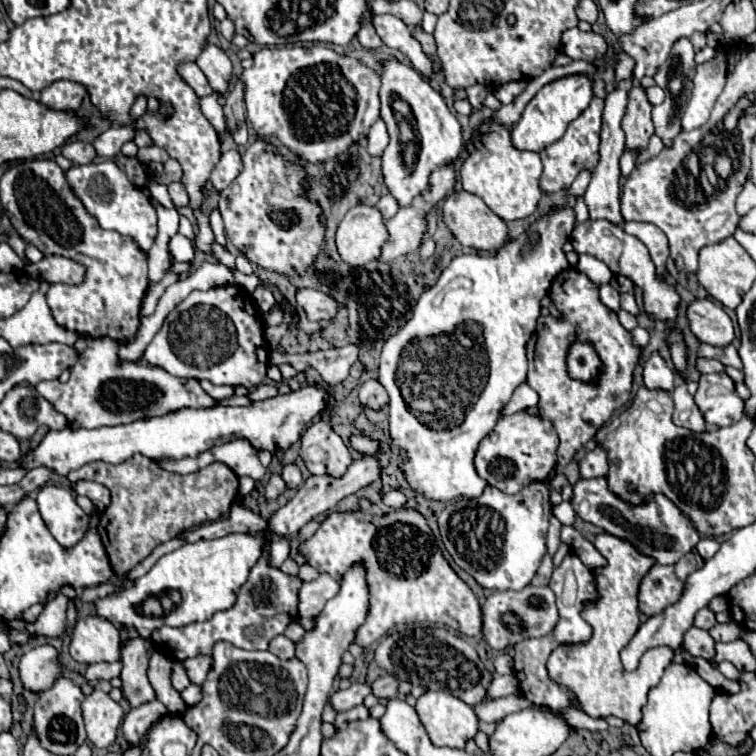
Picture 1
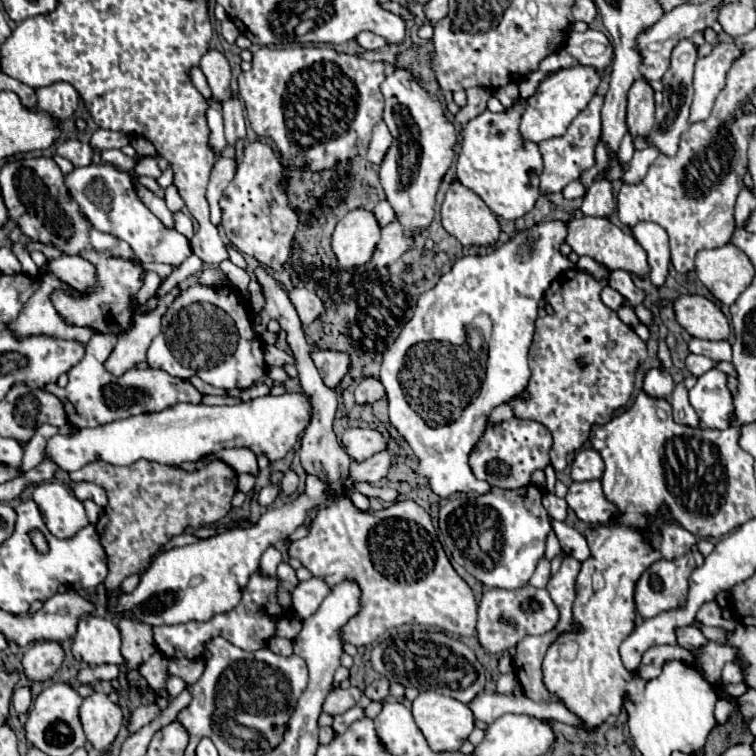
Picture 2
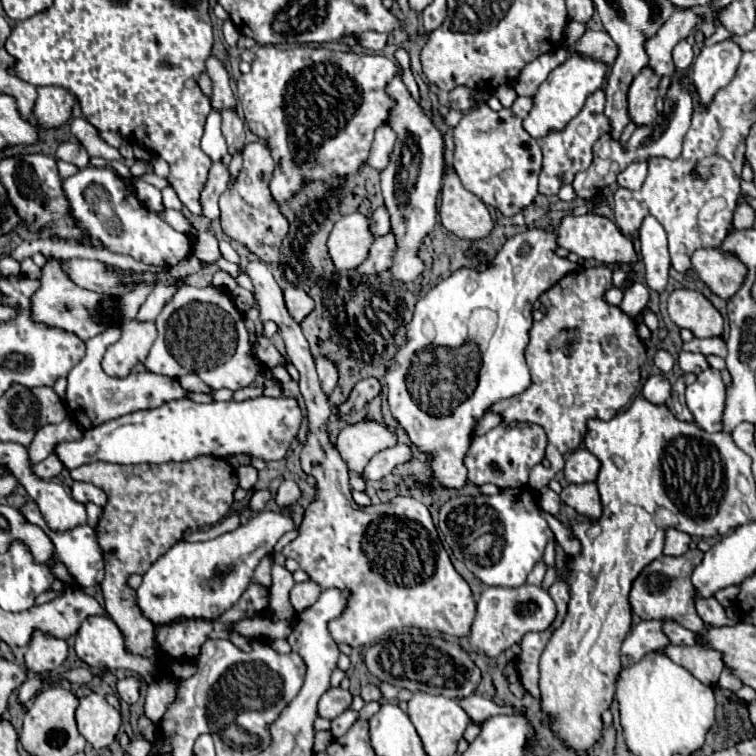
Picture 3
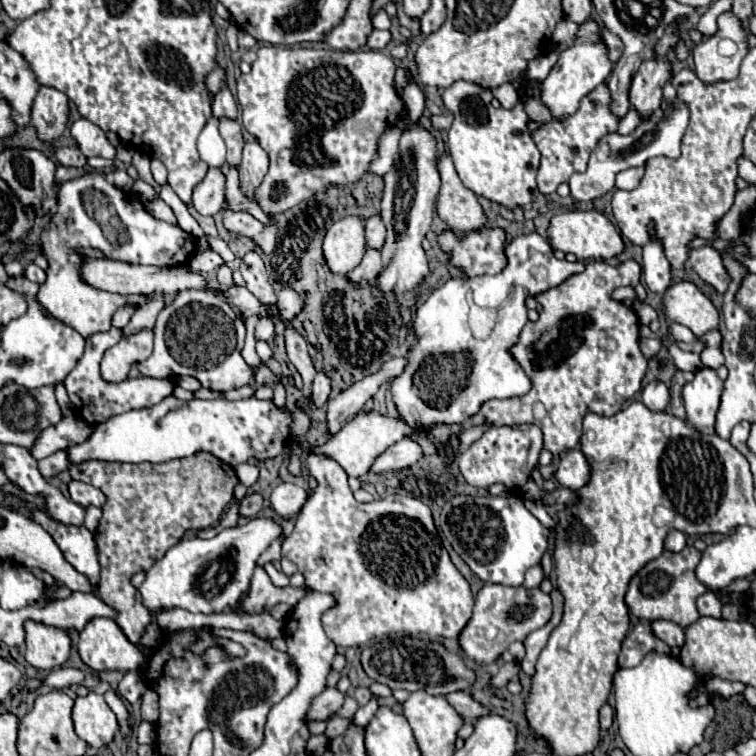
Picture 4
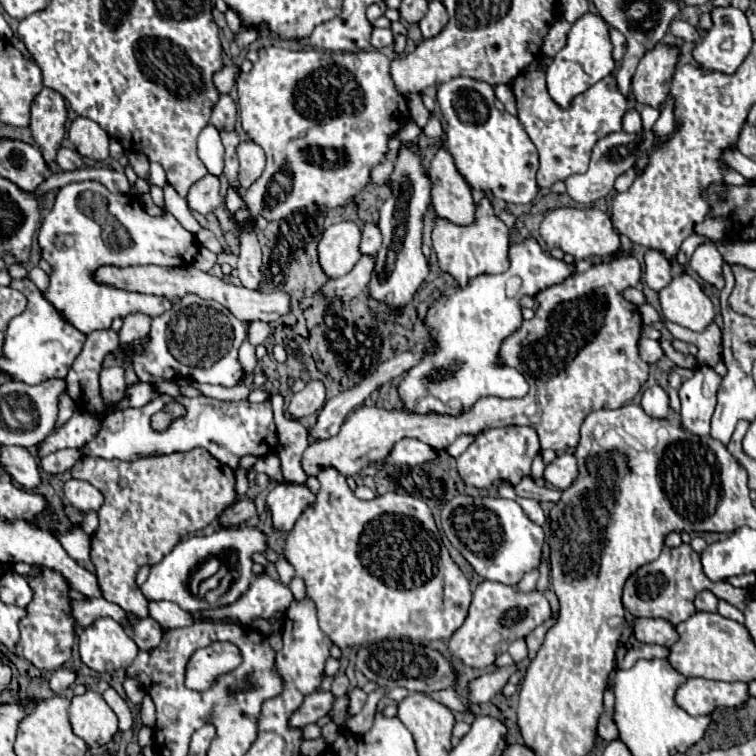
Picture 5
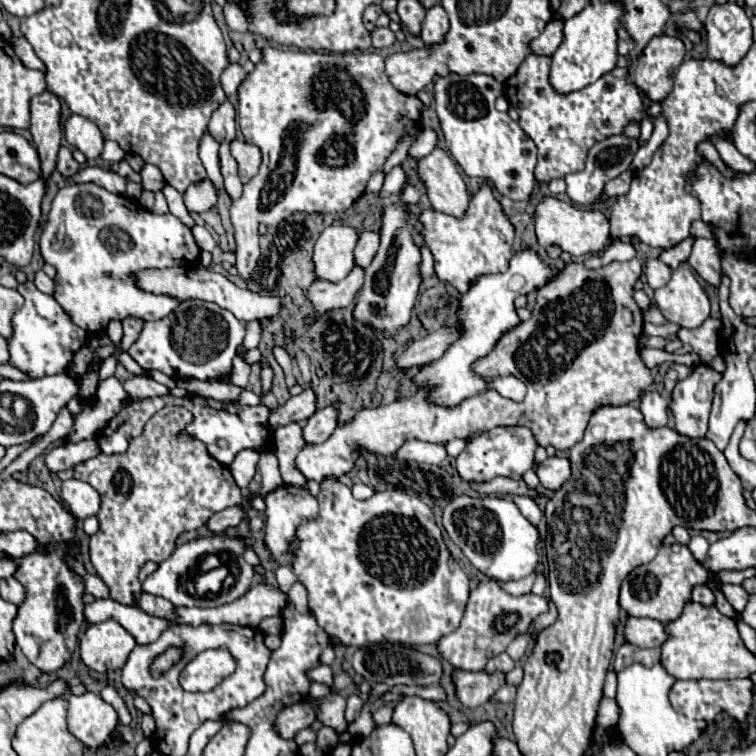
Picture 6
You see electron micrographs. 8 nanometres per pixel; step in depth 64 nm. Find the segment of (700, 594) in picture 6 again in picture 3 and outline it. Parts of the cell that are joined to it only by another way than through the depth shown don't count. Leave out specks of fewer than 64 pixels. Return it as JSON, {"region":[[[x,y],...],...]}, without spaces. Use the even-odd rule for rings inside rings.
{"region":[[[706,598],[702,602],[696,602],[696,612],[704,620],[704,624],[708,624],[708,626],[722,628],[722,626],[734,626],[736,624],[736,620],[730,620],[726,616],[724,608],[718,604],[716,598]]]}

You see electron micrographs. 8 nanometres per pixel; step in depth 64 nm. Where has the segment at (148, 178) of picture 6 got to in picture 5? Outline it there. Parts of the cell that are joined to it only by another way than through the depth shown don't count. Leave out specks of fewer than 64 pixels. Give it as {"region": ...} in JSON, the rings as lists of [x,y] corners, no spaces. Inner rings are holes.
{"region":[[[152,162],[150,164],[150,184],[156,184],[156,186],[166,186],[166,174],[164,174],[164,168],[158,164],[158,162]]]}

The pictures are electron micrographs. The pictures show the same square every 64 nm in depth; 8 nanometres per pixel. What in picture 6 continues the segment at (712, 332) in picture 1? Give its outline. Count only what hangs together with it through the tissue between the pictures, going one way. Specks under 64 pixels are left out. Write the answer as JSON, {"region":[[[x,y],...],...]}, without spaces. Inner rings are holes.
{"region":[[[680,264],[672,280],[654,292],[654,298],[664,318],[682,328],[700,328],[710,318],[710,300],[688,264]]]}

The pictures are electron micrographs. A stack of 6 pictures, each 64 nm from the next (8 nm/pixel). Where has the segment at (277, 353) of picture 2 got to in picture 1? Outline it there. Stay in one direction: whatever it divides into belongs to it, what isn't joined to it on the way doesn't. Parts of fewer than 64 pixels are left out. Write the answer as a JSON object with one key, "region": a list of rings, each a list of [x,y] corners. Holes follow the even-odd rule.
{"region":[[[348,344],[344,348],[330,348],[330,350],[306,352],[306,354],[272,352],[270,362],[272,364],[288,362],[298,372],[304,372],[306,368],[314,368],[328,386],[336,386],[348,376],[350,366],[358,360],[358,352],[360,352],[360,344]]]}

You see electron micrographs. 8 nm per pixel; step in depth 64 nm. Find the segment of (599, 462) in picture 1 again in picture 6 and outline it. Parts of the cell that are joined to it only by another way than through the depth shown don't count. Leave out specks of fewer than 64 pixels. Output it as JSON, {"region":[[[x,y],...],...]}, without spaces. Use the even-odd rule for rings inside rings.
{"region":[[[546,458],[540,468],[538,468],[538,478],[542,482],[542,486],[546,486],[548,490],[558,490],[564,486],[564,482],[568,482],[568,478],[572,476],[570,470],[570,460],[568,458]]]}

